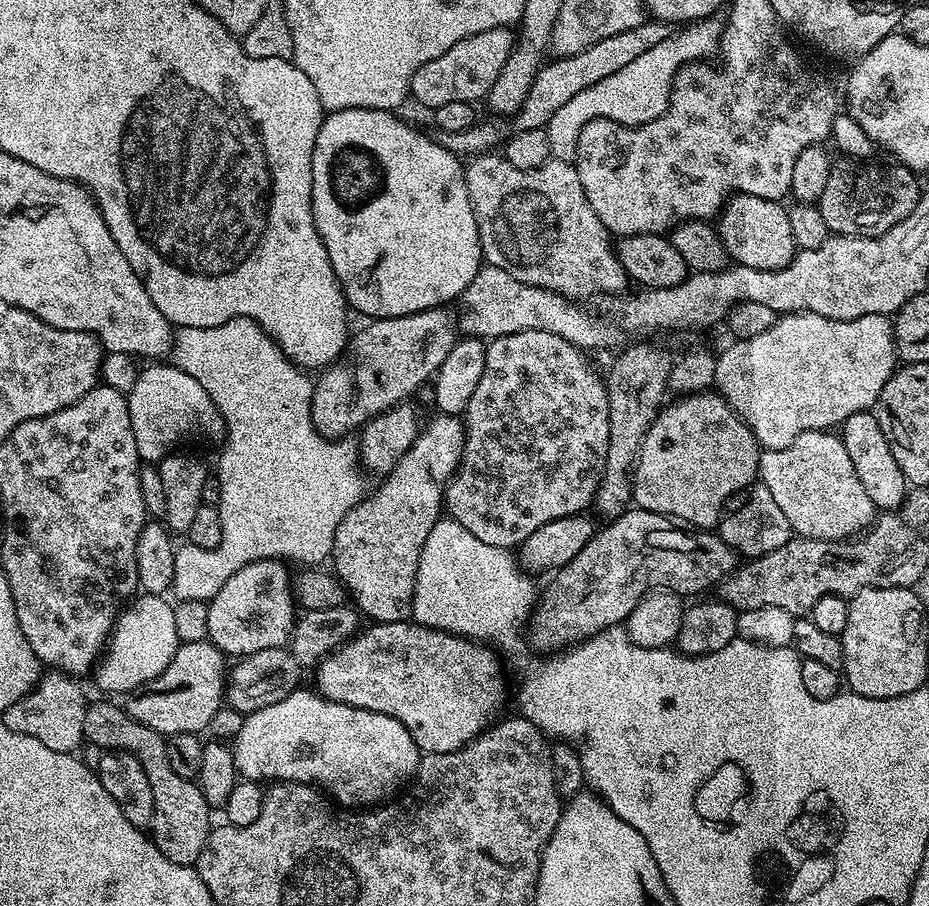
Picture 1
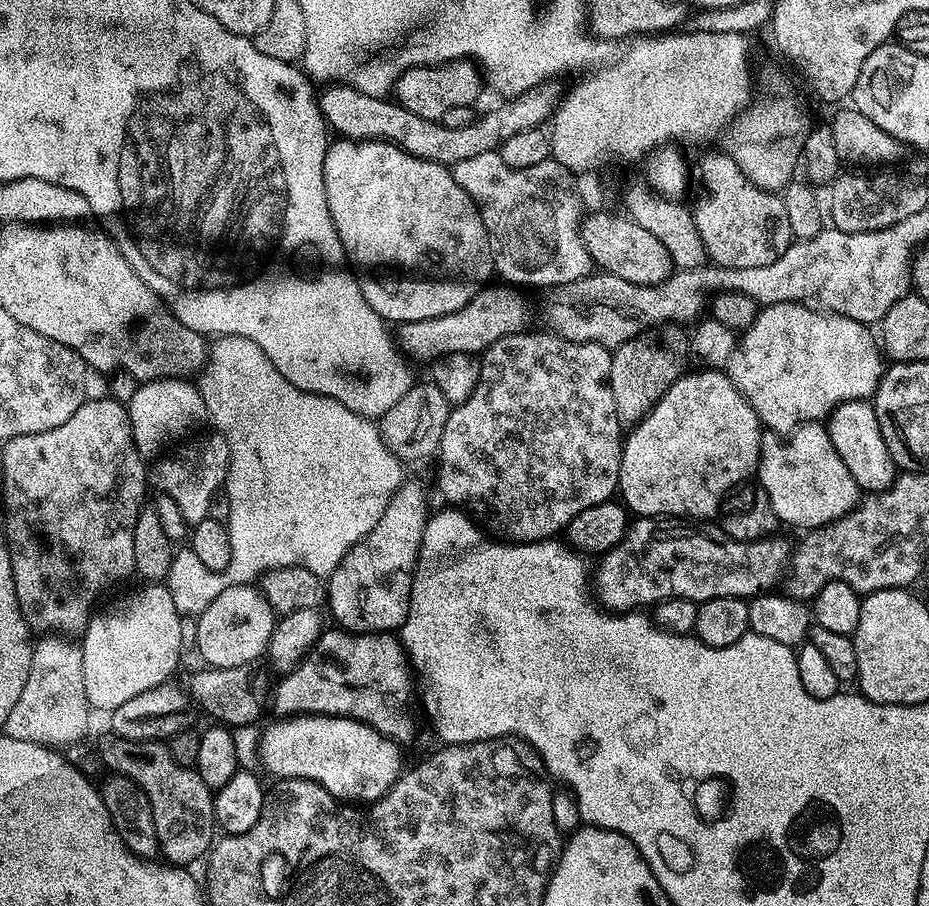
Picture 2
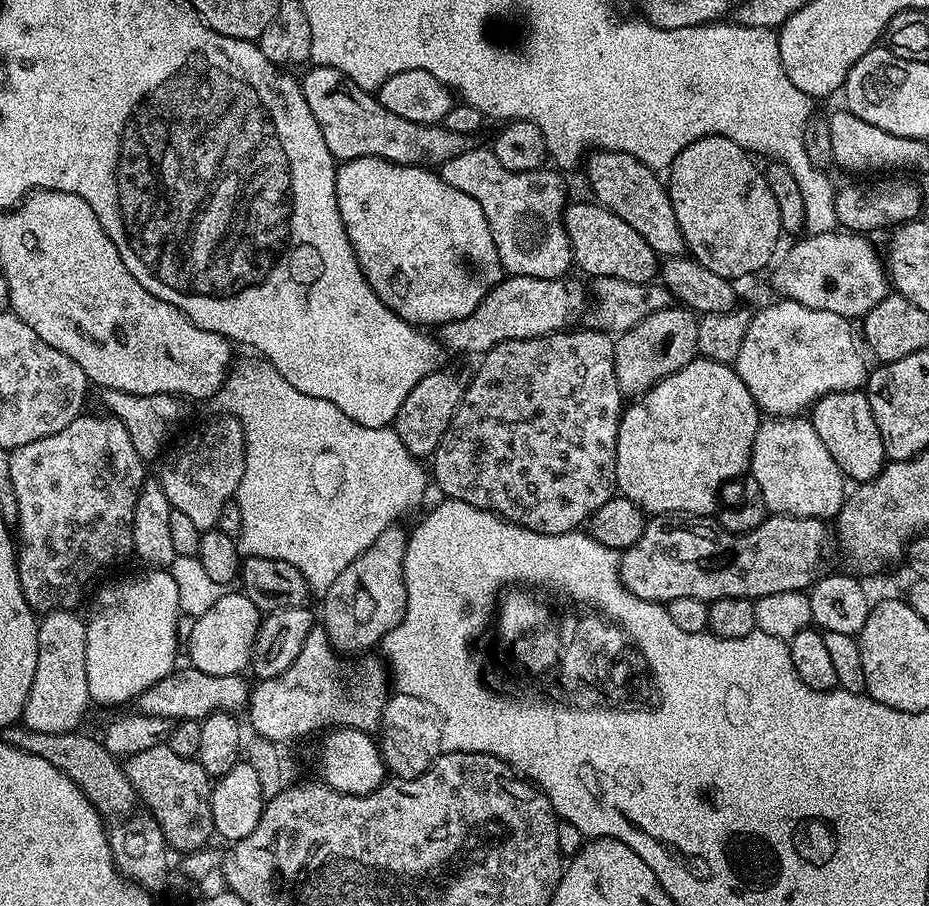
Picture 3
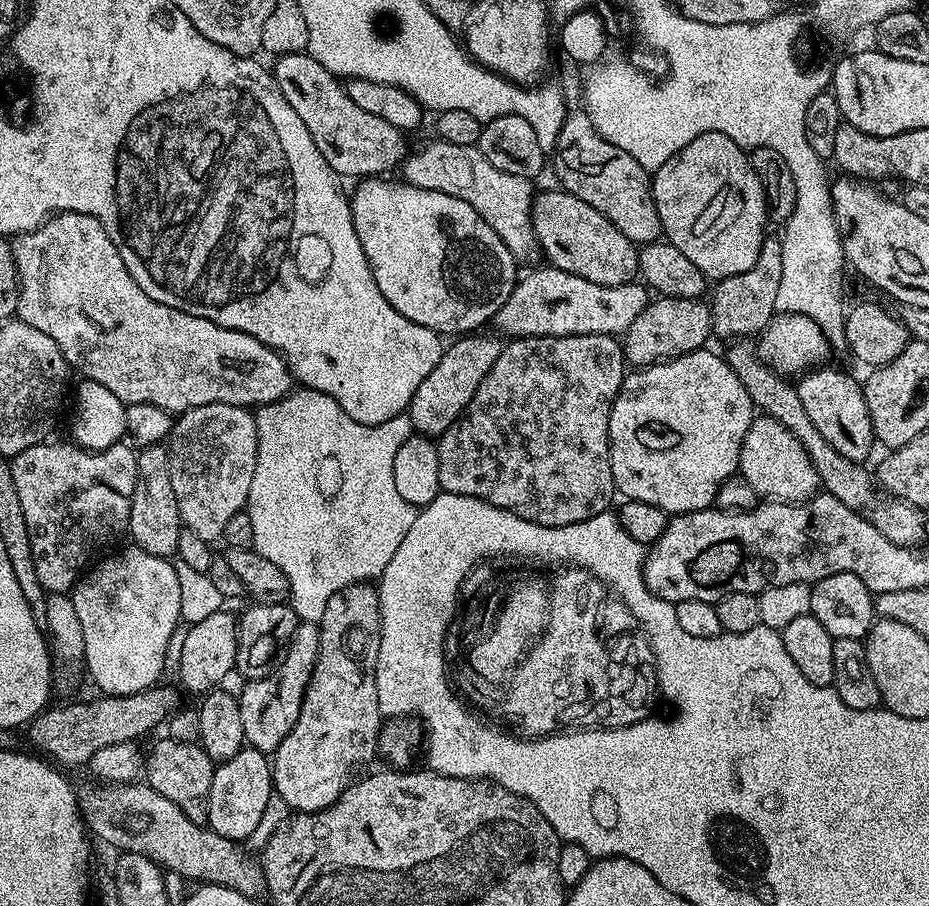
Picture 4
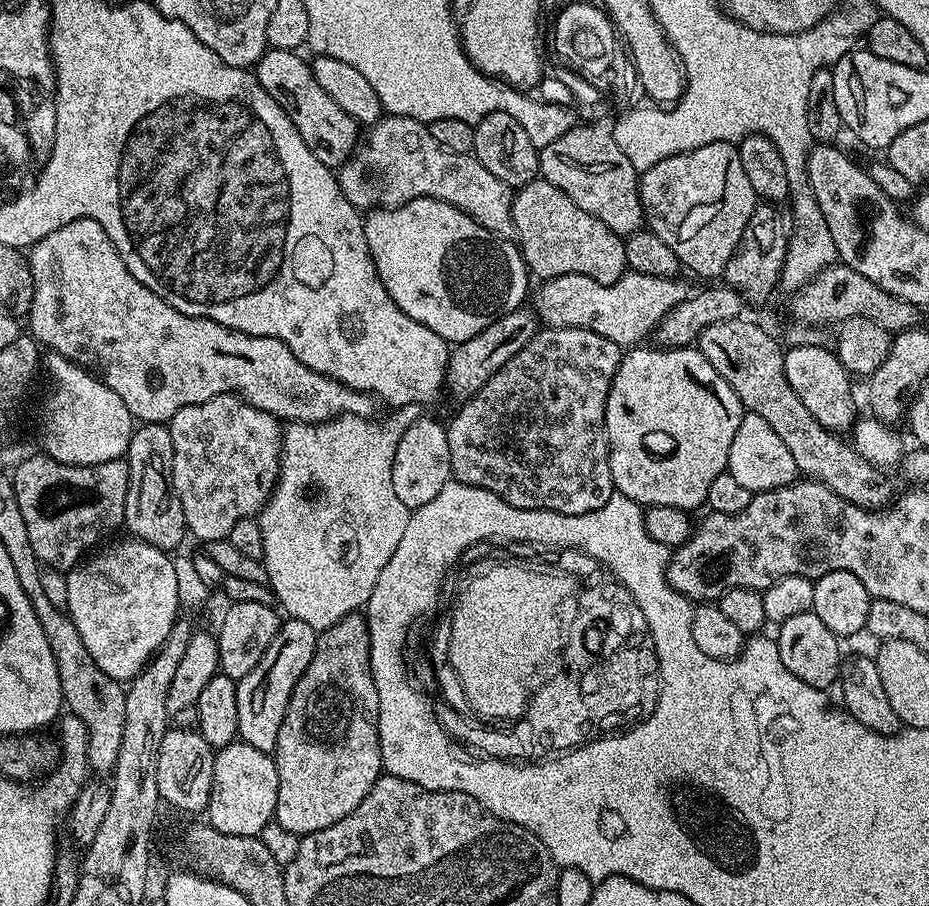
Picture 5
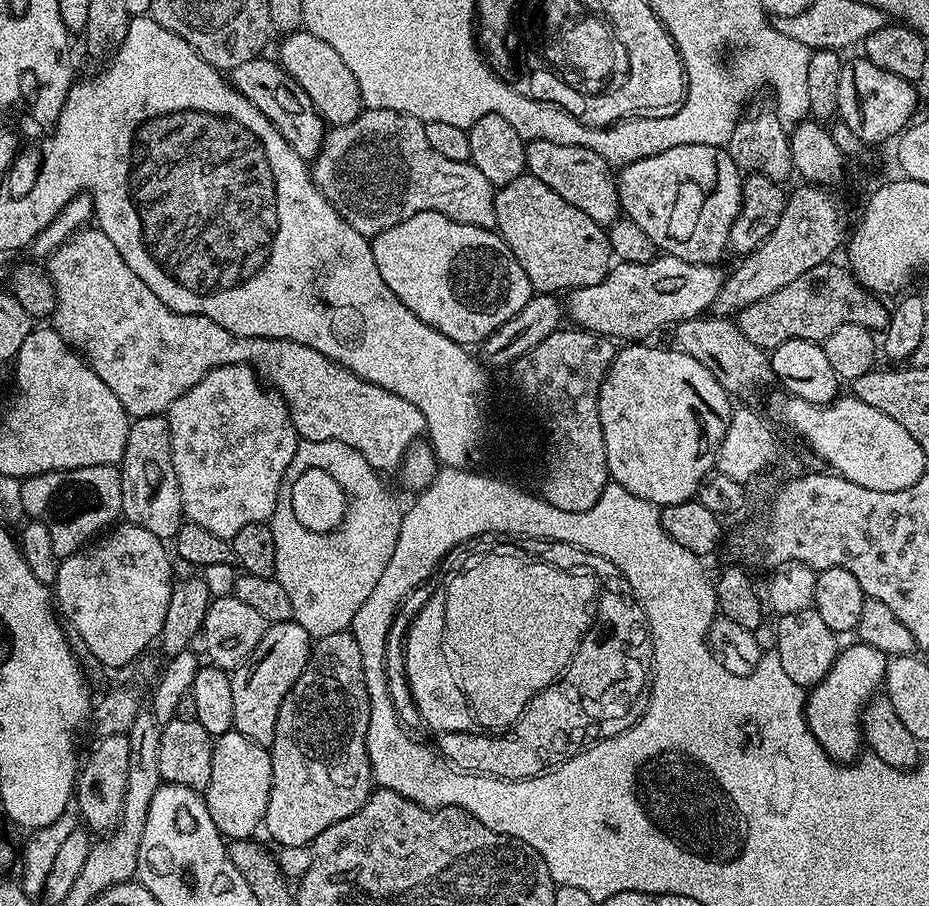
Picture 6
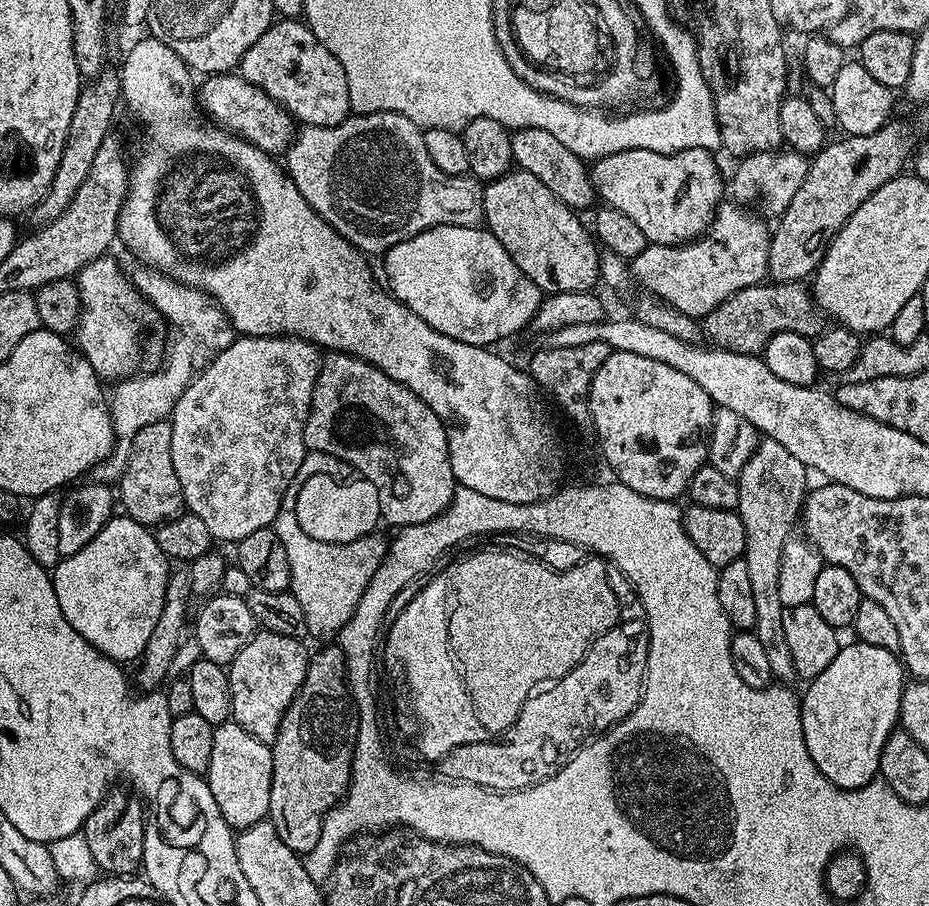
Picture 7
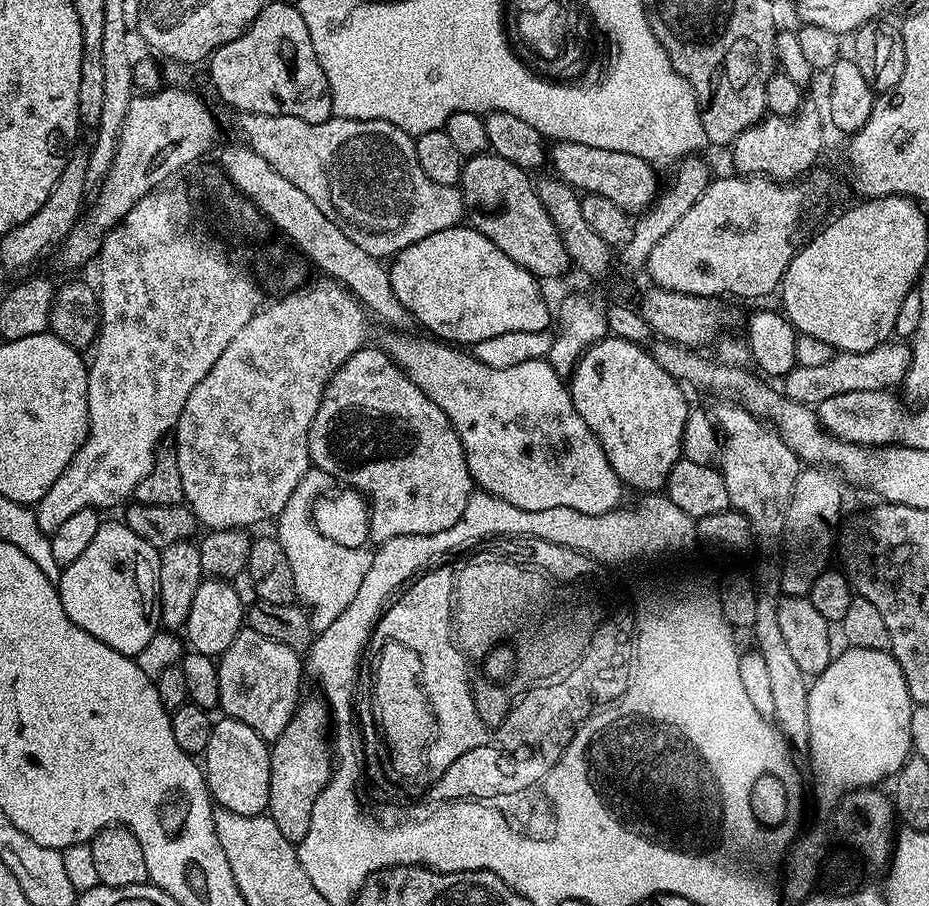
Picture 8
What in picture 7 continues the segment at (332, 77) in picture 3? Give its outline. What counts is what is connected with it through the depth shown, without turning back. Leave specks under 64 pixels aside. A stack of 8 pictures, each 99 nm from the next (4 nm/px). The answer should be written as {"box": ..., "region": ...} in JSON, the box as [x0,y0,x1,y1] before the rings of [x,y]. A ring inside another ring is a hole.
{"box":[198,72,294,153],"region":[[[232,72],[212,74],[205,80],[208,81],[198,88],[198,104],[209,117],[213,116],[211,119],[219,127],[250,141],[263,152],[287,153],[288,145],[294,139],[294,117],[277,100],[267,96],[262,89],[245,80],[243,76]]]}

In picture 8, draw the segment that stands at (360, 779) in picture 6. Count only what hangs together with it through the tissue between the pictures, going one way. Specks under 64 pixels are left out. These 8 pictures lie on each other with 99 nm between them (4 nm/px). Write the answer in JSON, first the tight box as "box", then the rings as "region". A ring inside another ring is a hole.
{"box":[267,696,334,845],"region":[[[316,696],[301,699],[286,730],[270,744],[272,761],[267,815],[272,817],[282,835],[295,845],[306,838],[314,802],[332,776],[334,748],[330,743],[330,709],[327,700]]]}

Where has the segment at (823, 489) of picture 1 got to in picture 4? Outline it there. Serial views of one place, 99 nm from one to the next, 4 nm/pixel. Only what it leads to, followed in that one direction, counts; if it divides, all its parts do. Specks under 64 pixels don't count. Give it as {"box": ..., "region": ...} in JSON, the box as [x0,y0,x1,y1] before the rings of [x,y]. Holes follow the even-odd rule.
{"box":[738,414,821,504],"region":[[[763,414],[757,415],[750,430],[746,430],[738,472],[754,486],[757,497],[772,502],[799,504],[821,491],[818,470],[814,470],[814,462],[810,462],[810,454],[806,454],[802,442],[798,442],[782,422]]]}

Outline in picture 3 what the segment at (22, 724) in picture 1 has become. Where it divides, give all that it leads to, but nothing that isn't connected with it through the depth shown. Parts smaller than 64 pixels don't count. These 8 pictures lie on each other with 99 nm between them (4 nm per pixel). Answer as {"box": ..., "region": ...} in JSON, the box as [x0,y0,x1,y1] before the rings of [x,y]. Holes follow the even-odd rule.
{"box":[22,608,90,734],"region":[[[57,608],[55,612],[45,612],[38,623],[38,666],[34,670],[34,682],[30,686],[30,694],[26,698],[22,723],[25,728],[38,730],[42,734],[66,734],[75,732],[81,726],[84,715],[88,712],[90,701],[86,686],[86,630],[87,623],[76,617],[75,611]]]}

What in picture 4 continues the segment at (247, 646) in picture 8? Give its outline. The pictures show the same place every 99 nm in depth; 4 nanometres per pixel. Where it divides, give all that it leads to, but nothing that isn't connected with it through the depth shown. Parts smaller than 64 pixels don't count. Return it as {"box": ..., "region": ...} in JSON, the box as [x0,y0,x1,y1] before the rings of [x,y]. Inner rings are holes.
{"box":[239,622,318,754],"region":[[[307,622],[297,623],[283,656],[270,675],[261,680],[245,683],[244,693],[239,693],[242,730],[245,741],[265,754],[275,753],[276,747],[290,734],[302,706],[318,655],[318,628]]]}

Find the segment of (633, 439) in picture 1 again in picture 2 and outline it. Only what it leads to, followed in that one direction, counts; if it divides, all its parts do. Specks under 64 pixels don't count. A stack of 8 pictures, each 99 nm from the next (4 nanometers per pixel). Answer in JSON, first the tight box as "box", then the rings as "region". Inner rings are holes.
{"box":[608,324,689,426],"region":[[[657,324],[642,334],[619,344],[612,352],[608,385],[614,394],[614,410],[622,426],[635,426],[662,399],[666,390],[685,375],[684,363],[689,363],[689,333],[678,324]]]}

